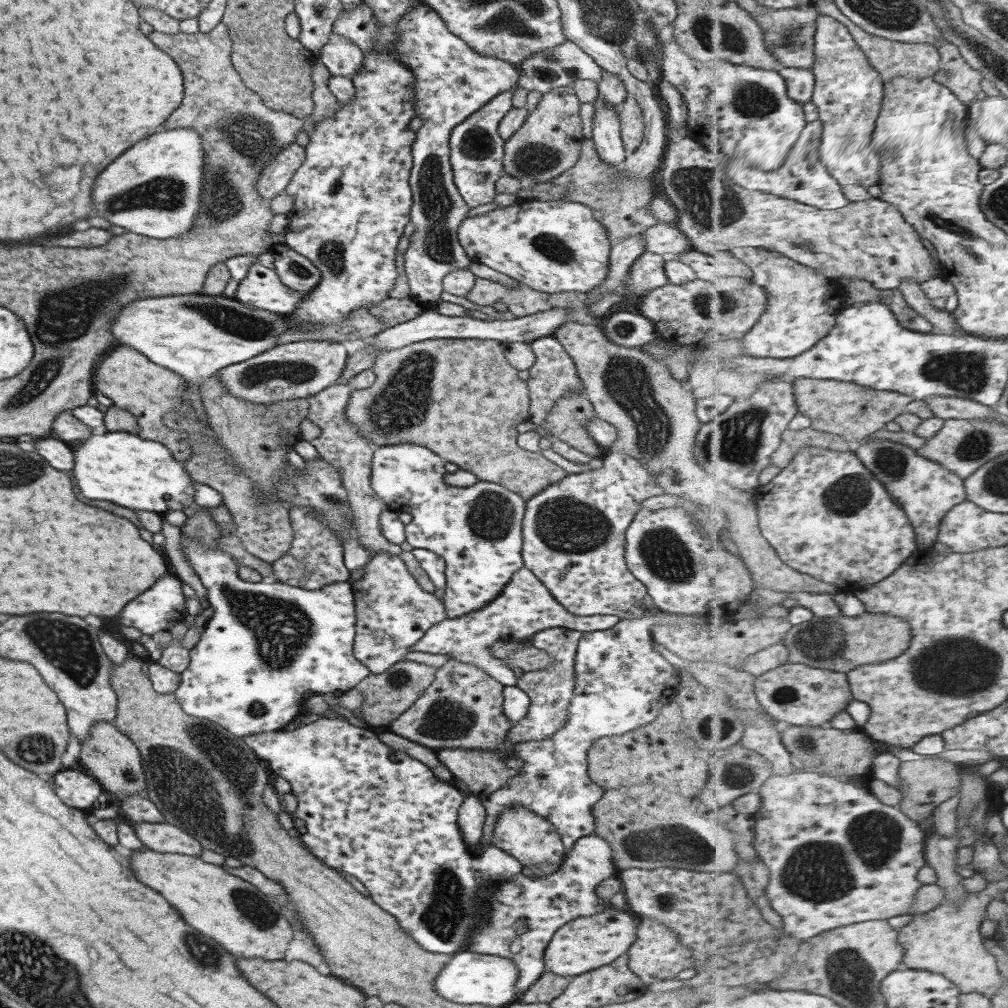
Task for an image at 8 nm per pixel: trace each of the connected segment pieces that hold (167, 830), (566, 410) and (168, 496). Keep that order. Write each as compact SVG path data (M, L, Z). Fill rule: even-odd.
M138 822L132 823L132 827L136 836L144 842L144 846L154 852L196 857L202 852L200 842L176 825L166 822Z
M568 393L556 400L550 415L544 419L544 424L534 424L532 431L546 431L548 435L571 445L572 448L590 455L592 458L602 457L602 448L589 434L585 424L596 417L593 405L580 393Z
M96 430L88 438L74 446L74 478L82 494L90 500L108 500L118 506L132 510L150 510L160 515L166 511L181 510L194 502L196 482L186 472L182 461L176 460L163 444L154 440L144 440L137 434L129 432L110 432Z

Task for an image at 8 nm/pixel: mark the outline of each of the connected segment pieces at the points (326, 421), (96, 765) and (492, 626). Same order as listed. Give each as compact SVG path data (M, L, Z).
M335 383L307 398L309 403L307 418L321 427L320 434L311 439L311 443L317 448L320 457L340 471L353 510L353 525L355 533L359 536L360 544L369 550L370 556L382 551L399 555L402 552L400 546L392 545L382 534L380 528L379 516L386 509L386 505L371 485L372 459L376 447L371 440L357 431L356 426L349 423L345 415L351 391L352 388L348 384Z
M96 723L89 732L89 739L80 740L82 753L80 762L86 766L86 771L94 777L103 788L114 792L119 798L138 793L144 794L147 787L142 757L139 748L130 738L122 734L113 723Z
M526 567L512 575L510 582L502 592L485 607L469 612L467 615L444 619L435 624L415 644L411 650L430 652L430 654L449 654L452 659L469 662L481 668L486 674L501 682L504 686L515 686L517 677L504 659L494 657L488 648L498 640L528 638L541 630L552 627L566 627L590 632L606 630L620 622L614 615L576 616L568 612L552 593L537 579L537 576Z

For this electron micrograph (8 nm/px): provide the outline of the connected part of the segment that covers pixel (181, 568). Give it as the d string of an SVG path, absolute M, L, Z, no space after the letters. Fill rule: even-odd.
M166 519L162 522L162 532L166 536L166 558L170 562L170 570L176 574L182 582L191 586L199 600L207 599L208 591L204 588L202 581L185 558L182 549L181 527L170 524Z

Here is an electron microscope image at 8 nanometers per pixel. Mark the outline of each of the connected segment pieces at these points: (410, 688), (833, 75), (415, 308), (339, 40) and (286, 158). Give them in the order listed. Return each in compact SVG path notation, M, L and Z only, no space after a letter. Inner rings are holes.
M403 659L380 674L370 673L355 686L356 690L363 694L363 701L360 705L363 720L374 727L388 727L393 720L396 720L420 698L420 695L435 679L436 671L436 667Z
M821 15L817 30L817 61L813 72L817 77L814 102L819 106L825 124L823 145L820 146L820 160L831 170L834 178L844 185L861 185L872 188L879 181L879 153L872 150L872 136L876 132L876 122L880 118L885 97L885 81L876 70L869 56L859 46L846 23L828 15Z
M412 296L401 300L388 297L368 312L373 314L387 329L408 322L423 312L436 311L436 304L438 302L423 304Z
M331 33L329 41L319 50L314 52L319 61L334 76L347 76L352 78L360 69L364 61L363 52L349 38L344 38L339 34Z
M297 143L285 146L277 153L271 164L267 164L257 182L257 191L265 199L271 199L285 192L288 183L303 163L304 147Z

